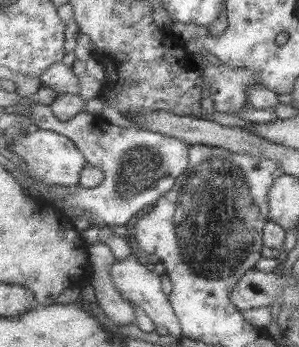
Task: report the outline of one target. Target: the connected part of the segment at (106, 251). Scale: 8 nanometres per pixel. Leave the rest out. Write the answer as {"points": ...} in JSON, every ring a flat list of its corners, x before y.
{"points":[[96,243,89,246,89,259,91,265,91,284,96,291,96,300,100,305,104,314,109,320,121,325,131,325,136,318,134,305,123,299,123,295,120,293,120,289,117,289,116,283,113,277,113,267,119,260,113,253,113,250,106,243]]}

